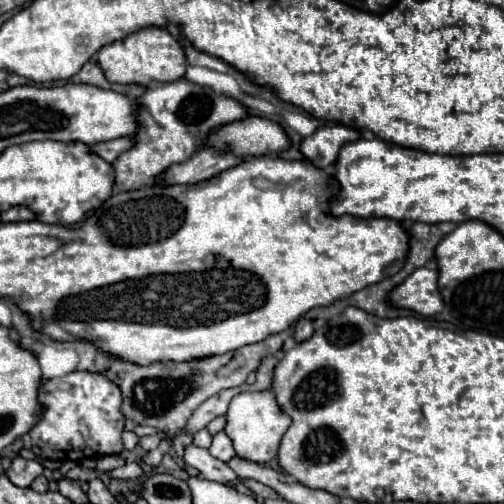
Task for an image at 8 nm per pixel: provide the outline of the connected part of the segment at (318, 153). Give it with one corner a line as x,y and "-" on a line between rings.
323,125
301,141
301,153
315,167
331,167
337,163
337,151
341,151
341,147
353,139
361,139
357,129
345,125

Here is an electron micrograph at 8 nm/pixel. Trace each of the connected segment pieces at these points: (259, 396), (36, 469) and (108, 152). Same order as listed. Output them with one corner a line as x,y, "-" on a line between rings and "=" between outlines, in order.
271,389
247,391
247,393
239,393
233,397
229,411
227,411
225,433
231,437
239,457
255,461
255,463
267,463
277,455
277,447
289,423
291,423
289,415
285,415
281,407
277,407
277,399
273,399
=
15,457
11,461
11,467
7,471
7,477
17,487
29,487
33,483
33,479
39,477
41,473
43,473
43,465
39,461
=
121,137
121,139
113,139
113,141
105,141
105,143
95,143
91,149
101,155
105,161
113,163
117,159
117,155
129,151
131,147
135,147
135,141
131,137

